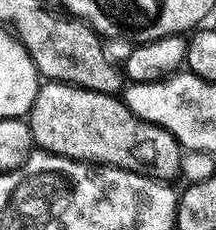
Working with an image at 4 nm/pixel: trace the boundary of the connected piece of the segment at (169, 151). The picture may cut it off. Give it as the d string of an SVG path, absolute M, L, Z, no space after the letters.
M47 81L39 85L34 107L28 115L30 131L39 147L46 154L58 154L61 158L75 158L77 162L92 162L100 166L119 166L137 174L146 174L159 180L174 180L182 170L183 146L164 128L148 120L140 120L127 108L121 97L74 86L71 82Z

